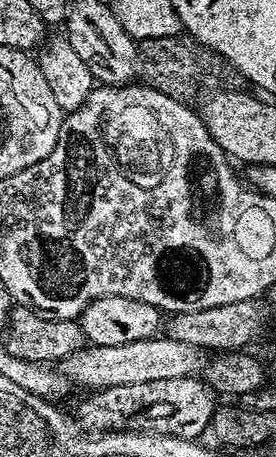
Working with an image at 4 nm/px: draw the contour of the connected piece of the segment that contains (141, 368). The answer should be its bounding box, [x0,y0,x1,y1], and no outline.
[59,335,203,391]

